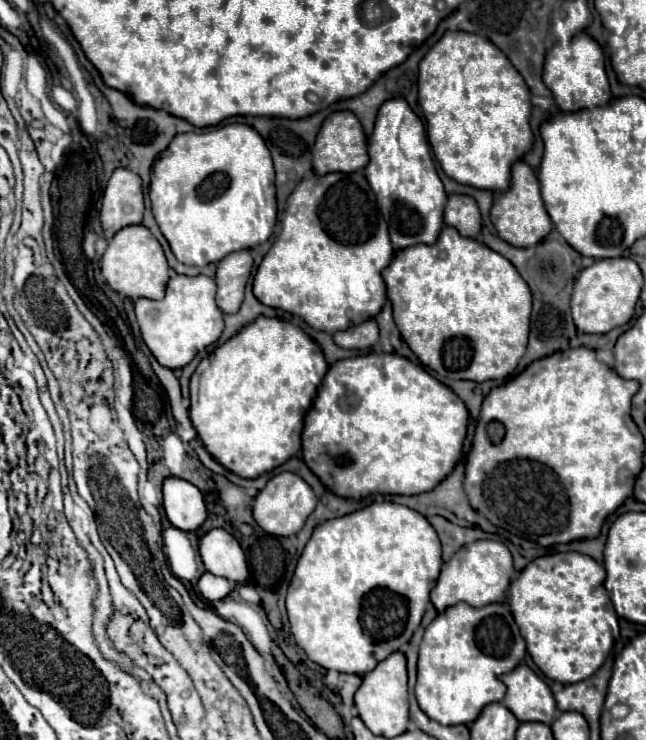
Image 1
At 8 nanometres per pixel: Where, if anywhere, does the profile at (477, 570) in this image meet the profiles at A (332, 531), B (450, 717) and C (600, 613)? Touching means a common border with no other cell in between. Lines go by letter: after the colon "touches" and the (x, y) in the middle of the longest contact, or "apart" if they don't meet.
A: touches (435, 584)
B: touches (471, 605)
C: touches (509, 586)

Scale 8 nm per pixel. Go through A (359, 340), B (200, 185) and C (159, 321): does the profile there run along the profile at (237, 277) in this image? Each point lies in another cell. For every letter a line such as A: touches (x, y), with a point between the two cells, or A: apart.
A: apart
B: touches (232, 252)
C: touches (214, 296)

